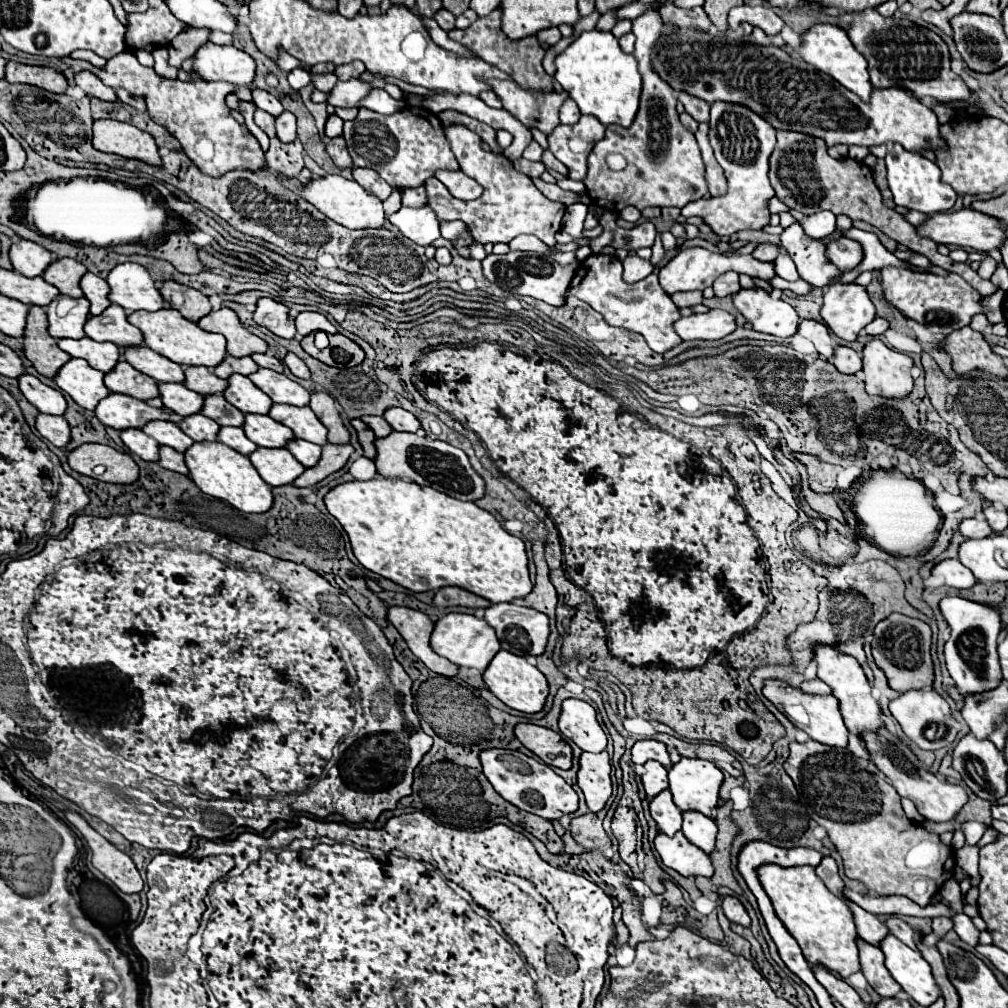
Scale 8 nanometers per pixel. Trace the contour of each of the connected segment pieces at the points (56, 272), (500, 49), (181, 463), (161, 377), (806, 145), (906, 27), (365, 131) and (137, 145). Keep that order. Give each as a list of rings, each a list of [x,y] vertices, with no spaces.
[[[61,258],[57,262],[53,262],[49,268],[47,268],[47,274],[43,274],[43,278],[57,286],[57,290],[65,296],[71,296],[71,298],[81,298],[83,292],[79,288],[79,280],[83,278],[83,274],[87,274],[87,268],[73,260],[73,258]]]
[[[493,10],[487,18],[477,18],[469,28],[465,30],[451,30],[449,36],[457,42],[463,42],[465,46],[471,46],[471,50],[475,50],[479,54],[479,58],[483,58],[485,62],[497,66],[499,70],[507,72],[519,86],[523,88],[537,88],[537,90],[545,90],[545,92],[551,92],[553,86],[553,78],[543,70],[541,62],[545,58],[545,50],[539,46],[537,38],[535,36],[527,36],[523,38],[521,42],[511,42],[501,26],[499,26],[499,18],[501,18],[501,10]]]
[[[161,446],[159,456],[161,456],[159,464],[161,464],[163,468],[167,468],[167,470],[171,470],[171,472],[179,472],[179,474],[187,474],[187,476],[189,476],[189,470],[187,470],[185,460],[183,460],[181,454],[175,454],[175,450],[167,450],[167,446],[165,446],[165,448]]]
[[[141,346],[139,350],[121,350],[121,354],[135,370],[153,378],[157,384],[165,384],[165,382],[183,384],[185,380],[183,368],[179,364],[163,358],[161,354],[155,354],[147,346]]]
[[[777,132],[777,146],[771,154],[771,170],[769,170],[771,186],[777,192],[777,198],[785,202],[791,210],[799,210],[805,216],[829,210],[835,216],[845,214],[851,220],[863,220],[871,226],[879,228],[883,234],[893,238],[897,244],[907,246],[909,250],[923,254],[929,258],[933,266],[939,266],[947,272],[955,272],[963,276],[971,286],[975,286],[983,296],[991,296],[997,292],[997,286],[991,280],[983,280],[967,262],[959,264],[953,262],[949,256],[941,256],[937,252],[935,242],[927,242],[927,238],[919,238],[915,234],[915,226],[911,226],[901,214],[897,214],[893,208],[887,208],[883,204],[883,196],[879,188],[873,182],[873,172],[863,162],[845,158],[835,160],[827,154],[827,146],[821,138],[811,138],[807,134],[795,134],[795,132]]]
[[[863,10],[859,14],[853,16],[853,22],[845,28],[847,36],[851,40],[851,44],[855,46],[857,52],[861,52],[867,60],[867,70],[869,70],[869,80],[873,84],[873,88],[907,88],[915,98],[923,98],[923,96],[933,96],[939,102],[953,102],[953,100],[969,100],[971,90],[967,88],[967,84],[951,70],[949,66],[949,56],[943,58],[939,54],[939,46],[947,46],[937,34],[933,34],[931,30],[913,24],[911,20],[903,18],[899,22],[895,22],[893,18],[885,18],[881,16],[877,10]]]
[[[405,106],[391,116],[361,108],[353,122],[345,122],[343,138],[347,140],[353,166],[375,170],[395,190],[423,186],[425,180],[441,168],[459,170],[459,164],[445,140],[443,124],[424,108]]]
[[[95,120],[93,124],[93,146],[107,154],[141,160],[151,166],[161,166],[155,140],[143,130],[115,120]]]

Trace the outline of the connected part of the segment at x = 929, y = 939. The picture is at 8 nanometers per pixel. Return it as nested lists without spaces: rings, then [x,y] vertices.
[[[951,916],[933,918],[933,932],[927,934],[923,940],[927,942],[927,946],[935,946],[937,940],[941,940],[951,928],[953,928],[953,918],[951,918]]]

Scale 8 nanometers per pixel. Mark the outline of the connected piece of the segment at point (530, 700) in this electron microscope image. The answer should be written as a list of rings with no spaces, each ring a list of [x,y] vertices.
[[[501,650],[493,660],[491,664],[487,666],[487,670],[483,672],[483,680],[487,684],[487,688],[509,708],[513,710],[519,710],[523,714],[535,714],[535,712],[541,712],[543,706],[545,706],[545,700],[549,696],[549,686],[547,686],[547,680],[545,676],[535,668],[531,666],[523,656],[515,656],[507,650]]]

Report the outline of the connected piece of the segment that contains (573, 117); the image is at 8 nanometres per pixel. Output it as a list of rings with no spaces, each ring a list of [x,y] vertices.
[[[567,98],[567,100],[563,102],[563,106],[561,106],[561,110],[559,110],[559,118],[561,118],[561,124],[575,124],[575,122],[579,122],[581,112],[579,112],[577,104],[575,104],[571,98]]]

